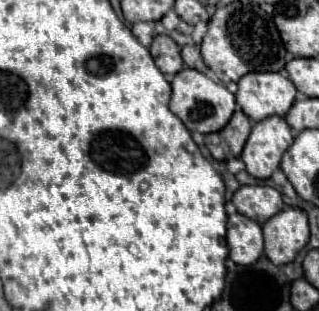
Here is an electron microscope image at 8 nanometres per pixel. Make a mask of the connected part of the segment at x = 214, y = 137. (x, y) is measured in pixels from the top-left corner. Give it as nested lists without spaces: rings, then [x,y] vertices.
[[[238,108],[234,112],[234,116],[230,118],[230,124],[226,124],[226,128],[204,136],[204,146],[208,148],[208,152],[214,160],[224,162],[230,158],[238,158],[246,144],[250,128],[252,128],[252,124],[250,124],[248,116]]]

